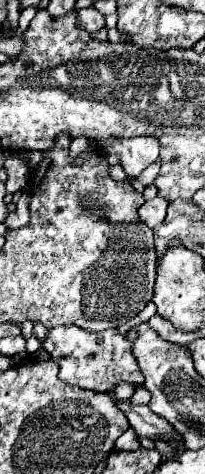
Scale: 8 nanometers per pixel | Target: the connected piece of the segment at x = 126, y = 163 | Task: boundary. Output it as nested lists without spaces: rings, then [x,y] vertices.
[[[155,137],[107,139],[99,143],[99,147],[107,153],[117,153],[121,159],[121,167],[129,177],[137,177],[159,157],[159,141],[155,141]]]

